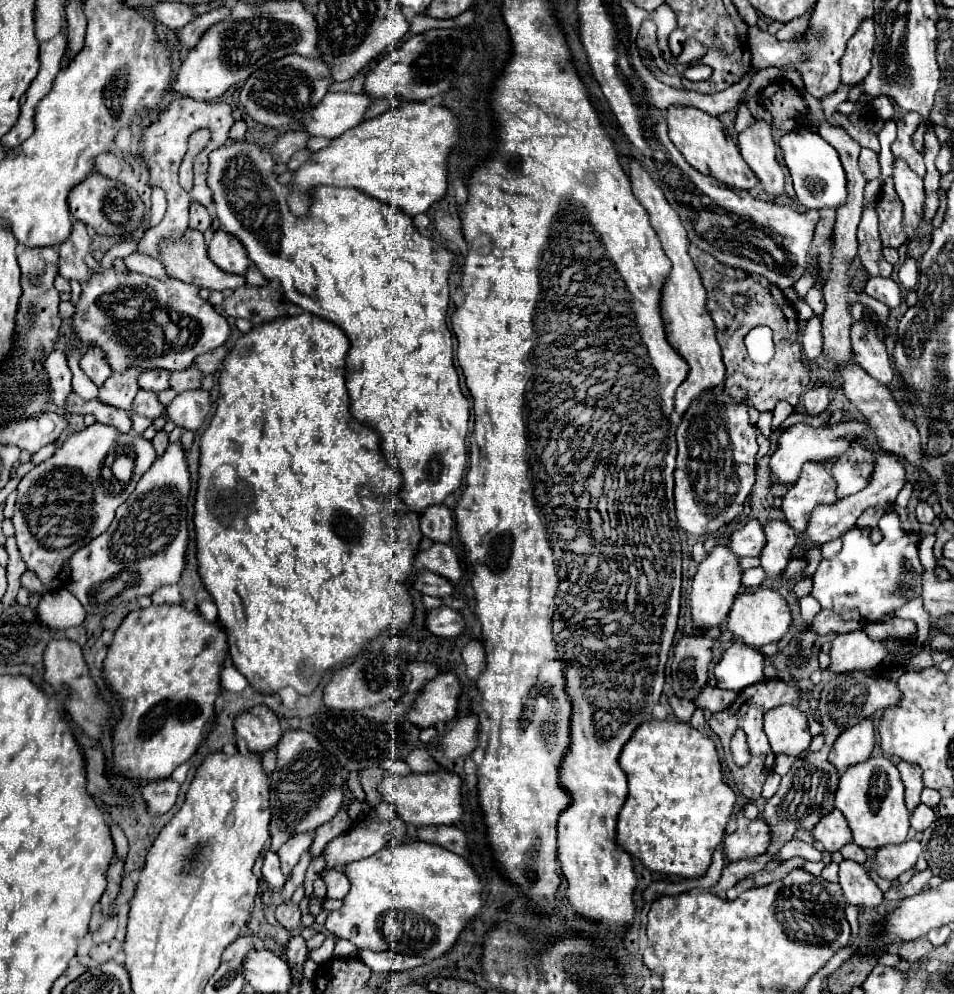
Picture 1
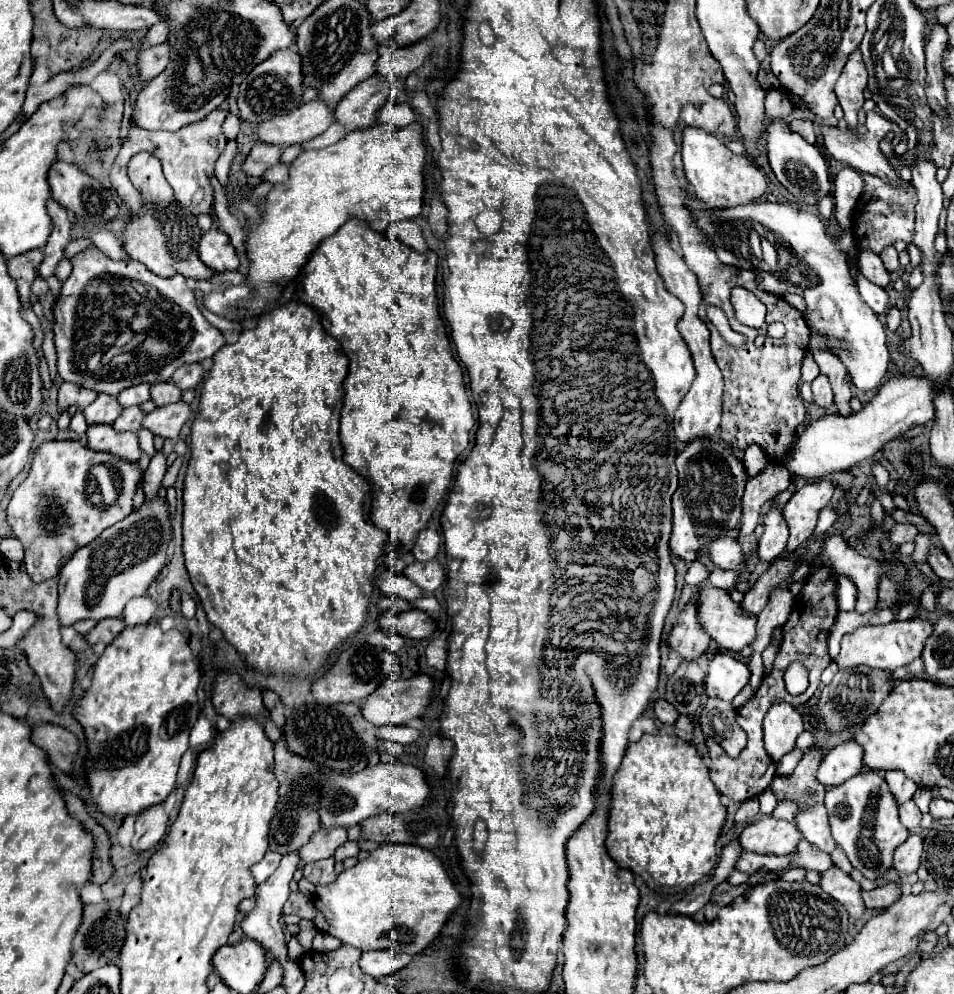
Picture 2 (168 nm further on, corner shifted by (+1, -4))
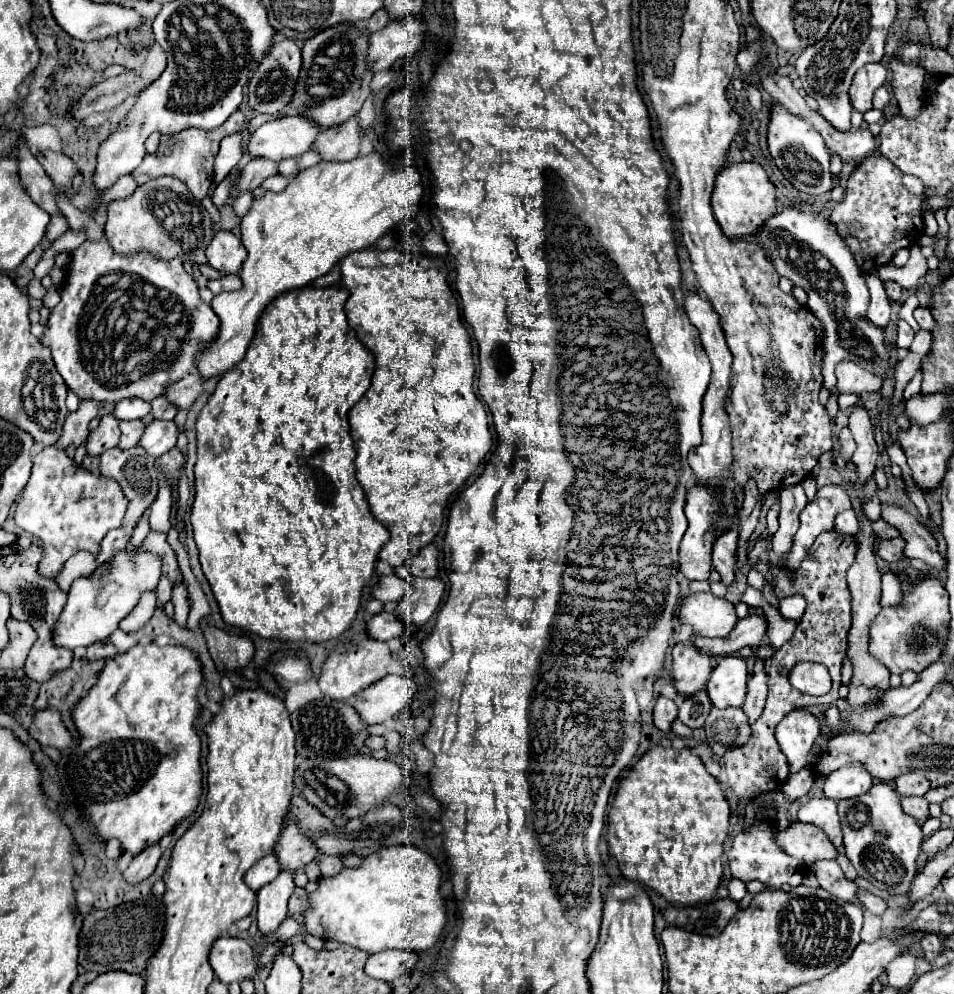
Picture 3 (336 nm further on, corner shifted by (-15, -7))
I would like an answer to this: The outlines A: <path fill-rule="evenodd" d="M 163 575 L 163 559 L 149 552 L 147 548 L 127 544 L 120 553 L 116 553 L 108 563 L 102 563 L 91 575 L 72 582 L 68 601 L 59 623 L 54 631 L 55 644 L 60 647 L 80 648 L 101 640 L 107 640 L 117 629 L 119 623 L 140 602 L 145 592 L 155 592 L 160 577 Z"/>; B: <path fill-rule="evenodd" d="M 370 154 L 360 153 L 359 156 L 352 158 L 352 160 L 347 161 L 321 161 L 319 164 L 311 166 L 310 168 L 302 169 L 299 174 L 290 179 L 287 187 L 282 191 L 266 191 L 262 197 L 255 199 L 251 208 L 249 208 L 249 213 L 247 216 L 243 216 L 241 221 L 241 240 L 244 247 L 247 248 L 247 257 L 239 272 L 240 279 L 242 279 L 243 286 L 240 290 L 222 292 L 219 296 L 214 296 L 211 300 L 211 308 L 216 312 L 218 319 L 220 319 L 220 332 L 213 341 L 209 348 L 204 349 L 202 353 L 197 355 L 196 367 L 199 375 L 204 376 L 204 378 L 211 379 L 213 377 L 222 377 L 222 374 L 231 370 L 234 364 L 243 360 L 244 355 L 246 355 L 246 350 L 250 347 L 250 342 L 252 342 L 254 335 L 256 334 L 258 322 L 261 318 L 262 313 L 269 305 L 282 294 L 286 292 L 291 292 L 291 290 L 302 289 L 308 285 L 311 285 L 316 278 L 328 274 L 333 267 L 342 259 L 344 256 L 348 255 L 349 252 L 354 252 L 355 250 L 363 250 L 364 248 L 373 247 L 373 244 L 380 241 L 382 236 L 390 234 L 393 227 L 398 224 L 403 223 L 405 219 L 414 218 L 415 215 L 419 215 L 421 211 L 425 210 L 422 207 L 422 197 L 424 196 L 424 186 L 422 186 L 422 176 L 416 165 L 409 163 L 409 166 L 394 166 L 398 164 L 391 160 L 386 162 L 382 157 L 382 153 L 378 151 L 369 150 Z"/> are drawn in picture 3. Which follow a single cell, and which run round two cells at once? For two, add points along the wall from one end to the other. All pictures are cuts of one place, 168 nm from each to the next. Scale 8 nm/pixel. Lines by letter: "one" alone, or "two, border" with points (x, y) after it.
A: one
B: one

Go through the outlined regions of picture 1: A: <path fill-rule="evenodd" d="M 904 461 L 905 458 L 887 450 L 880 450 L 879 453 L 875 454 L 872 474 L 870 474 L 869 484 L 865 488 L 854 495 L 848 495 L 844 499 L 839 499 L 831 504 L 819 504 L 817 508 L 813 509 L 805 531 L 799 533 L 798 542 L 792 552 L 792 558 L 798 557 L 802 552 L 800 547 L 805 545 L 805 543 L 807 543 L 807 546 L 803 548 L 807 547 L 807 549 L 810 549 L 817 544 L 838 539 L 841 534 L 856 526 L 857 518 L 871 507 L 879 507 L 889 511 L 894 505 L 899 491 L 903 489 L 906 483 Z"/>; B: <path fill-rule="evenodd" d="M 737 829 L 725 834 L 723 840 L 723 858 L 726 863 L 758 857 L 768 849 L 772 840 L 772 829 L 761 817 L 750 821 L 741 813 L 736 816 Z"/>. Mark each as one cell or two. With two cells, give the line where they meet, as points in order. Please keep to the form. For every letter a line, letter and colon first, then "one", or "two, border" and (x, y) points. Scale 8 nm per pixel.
A: one
B: one

